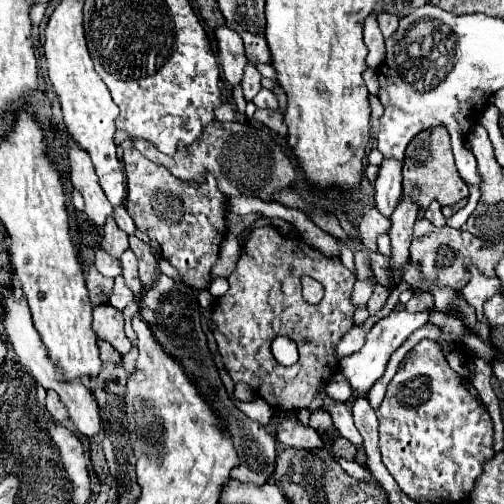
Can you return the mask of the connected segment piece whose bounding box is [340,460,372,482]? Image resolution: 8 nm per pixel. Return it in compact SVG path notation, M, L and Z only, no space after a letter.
M340 460L342 468L352 476L352 478L358 478L358 480L364 480L364 482L370 482L372 476L370 472L366 472L358 462L348 462L348 460Z

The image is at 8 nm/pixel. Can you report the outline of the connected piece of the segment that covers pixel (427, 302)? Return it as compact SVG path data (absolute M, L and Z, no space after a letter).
M416 292L404 308L410 312L418 312L418 310L432 310L434 308L432 304L434 304L434 300L432 300L430 292Z

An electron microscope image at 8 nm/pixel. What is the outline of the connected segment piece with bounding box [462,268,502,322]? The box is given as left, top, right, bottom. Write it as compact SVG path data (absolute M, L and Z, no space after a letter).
M470 268L470 270L472 270L472 280L468 282L466 288L462 288L462 294L464 294L466 302L470 302L470 306L476 308L478 318L482 318L486 322L486 318L482 314L482 304L488 298L492 298L496 292L502 290L500 288L500 280L498 278L486 278L476 268Z

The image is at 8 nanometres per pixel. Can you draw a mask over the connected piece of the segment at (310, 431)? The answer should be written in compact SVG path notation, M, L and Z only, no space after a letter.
M292 418L282 422L282 426L276 432L276 440L286 446L292 446L292 448L306 448L306 450L324 446L324 442L320 440L320 436L314 428L302 426L300 422L296 422Z

